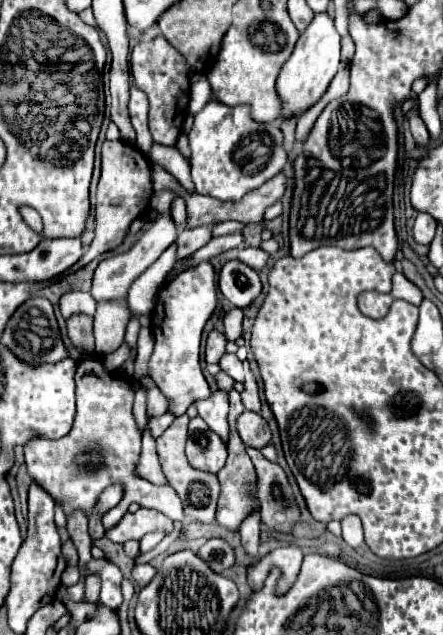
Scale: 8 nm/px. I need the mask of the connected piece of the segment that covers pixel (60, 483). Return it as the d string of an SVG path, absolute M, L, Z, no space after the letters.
M98 357L78 361L78 369L76 369L78 409L76 409L74 427L62 439L48 441L36 435L24 445L24 457L30 477L46 491L50 491L54 499L62 503L64 513L72 513L76 509L90 513L104 487L112 483L122 483L124 485L122 501L102 517L106 529L116 527L132 503L166 513L172 521L184 525L194 523L190 517L184 515L182 503L170 485L158 487L134 475L134 467L140 459L142 437L132 415L132 403L134 403L134 391L130 381L106 373Z

